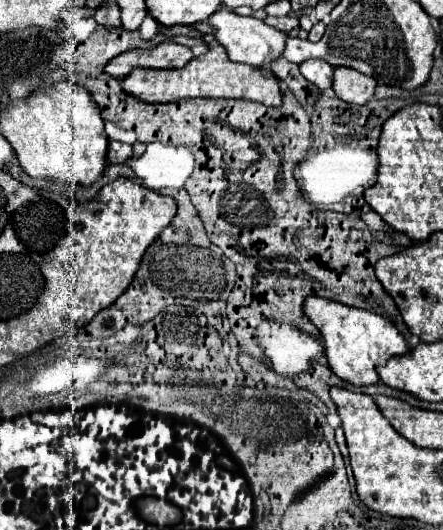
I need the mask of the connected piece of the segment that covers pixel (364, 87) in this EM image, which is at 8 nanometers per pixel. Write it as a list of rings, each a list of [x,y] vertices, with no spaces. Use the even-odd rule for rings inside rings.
[[[349,67],[335,69],[333,75],[333,91],[347,105],[365,105],[375,91],[377,81],[369,75],[357,73]]]

